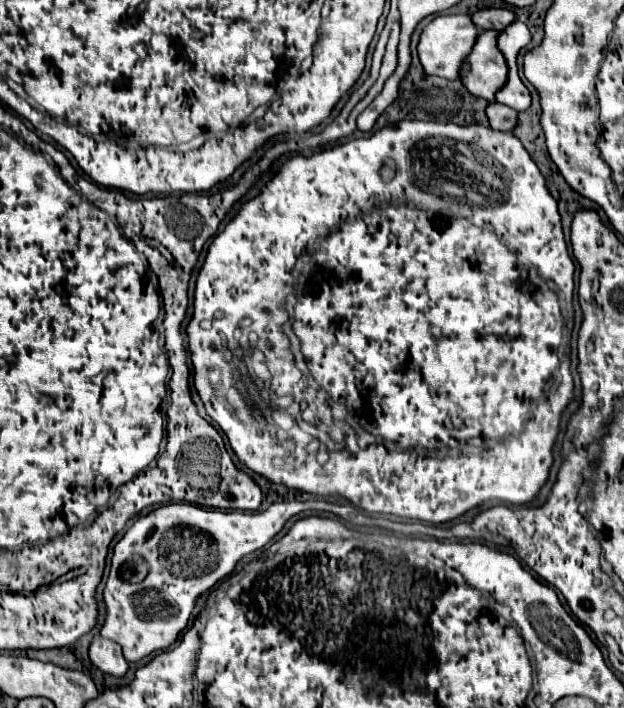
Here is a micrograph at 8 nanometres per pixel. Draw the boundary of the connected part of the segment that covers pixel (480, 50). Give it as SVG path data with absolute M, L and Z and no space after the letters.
M481 30L473 44L471 54L459 68L463 86L479 98L493 102L493 96L501 84L505 84L507 64L497 48L497 32Z

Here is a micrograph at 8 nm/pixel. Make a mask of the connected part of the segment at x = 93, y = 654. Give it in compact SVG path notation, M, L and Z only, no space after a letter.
M95 636L89 648L91 662L105 674L111 674L115 678L123 678L129 670L127 660L123 658L121 646L113 644L111 640L105 640L101 636Z

